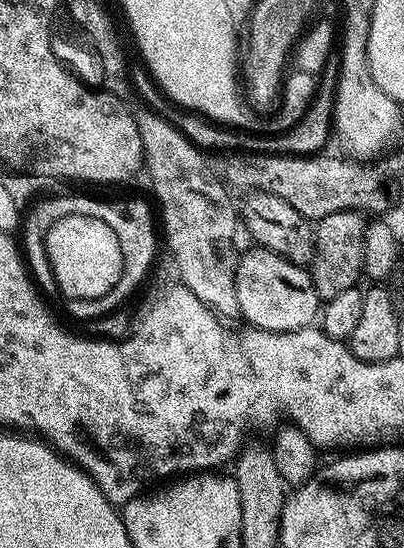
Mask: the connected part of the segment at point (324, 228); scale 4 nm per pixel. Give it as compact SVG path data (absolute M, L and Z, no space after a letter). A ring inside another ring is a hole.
M336 211L332 215L317 218L314 225L314 252L316 256L310 262L308 272L319 298L323 302L331 301L336 295L340 295L340 291L355 288L359 284L358 280L363 280L364 251L362 244L367 224L367 218L358 211Z

